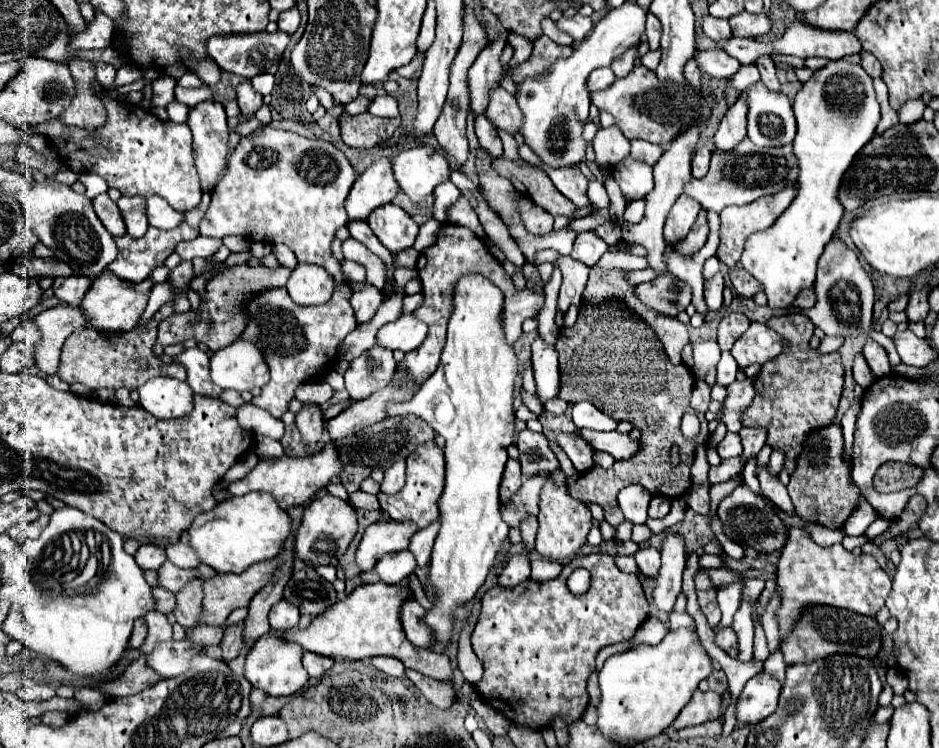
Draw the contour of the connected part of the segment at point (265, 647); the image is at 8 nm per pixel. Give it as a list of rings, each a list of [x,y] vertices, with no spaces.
[[[268,633],[260,637],[260,641],[256,641],[256,645],[246,655],[246,679],[272,697],[294,695],[310,679],[306,669],[302,667],[302,653],[304,651],[300,649],[300,645],[282,639],[282,633]]]

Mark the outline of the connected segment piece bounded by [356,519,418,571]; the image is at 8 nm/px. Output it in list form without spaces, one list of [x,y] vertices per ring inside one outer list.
[[[378,521],[370,525],[360,541],[360,547],[356,551],[356,563],[362,571],[374,569],[378,559],[386,553],[404,551],[410,545],[412,535],[418,531],[418,527],[412,521]]]

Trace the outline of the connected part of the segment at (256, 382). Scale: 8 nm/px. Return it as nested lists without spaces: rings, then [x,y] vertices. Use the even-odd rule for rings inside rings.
[[[238,337],[210,359],[212,381],[222,389],[250,391],[270,381],[268,365],[256,343]]]

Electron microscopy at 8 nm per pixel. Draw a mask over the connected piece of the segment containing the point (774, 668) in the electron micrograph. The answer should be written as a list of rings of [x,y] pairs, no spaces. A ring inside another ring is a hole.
[[[778,647],[778,649],[772,651],[770,657],[764,661],[764,671],[776,675],[776,679],[778,679],[780,683],[784,683],[784,669],[786,669],[786,665],[784,665],[784,659],[782,659],[782,649]]]

